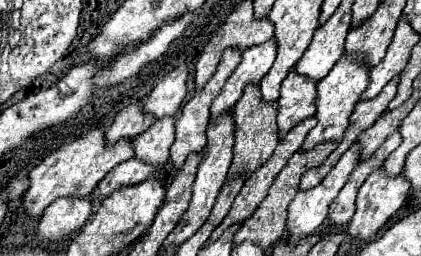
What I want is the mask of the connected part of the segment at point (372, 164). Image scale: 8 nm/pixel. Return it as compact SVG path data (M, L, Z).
M395 131L393 135L389 135L389 139L369 157L369 159L363 159L355 169L353 173L349 175L343 191L337 195L337 199L331 203L329 207L329 219L335 223L335 225L345 225L349 223L349 219L353 217L353 203L357 199L357 191L361 187L361 183L365 183L367 175L373 173L375 169L379 169L383 165L383 161L389 157L391 151L395 151L399 145L401 145L401 133Z

